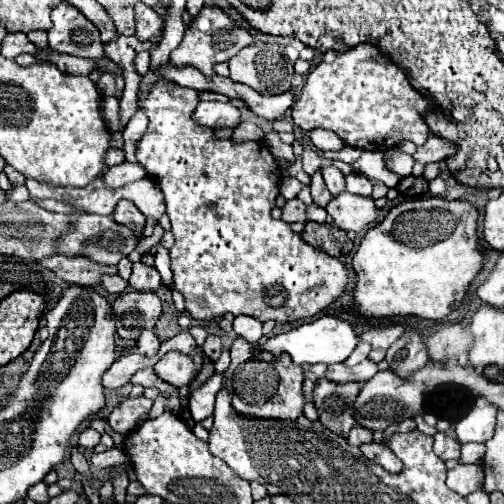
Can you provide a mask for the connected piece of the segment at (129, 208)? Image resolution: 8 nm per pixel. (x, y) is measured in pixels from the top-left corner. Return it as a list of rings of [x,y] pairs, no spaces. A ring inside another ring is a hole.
[[[120,201],[112,217],[116,219],[116,223],[124,223],[124,227],[132,227],[132,231],[136,231],[136,235],[142,237],[146,217],[138,211],[138,207],[132,201]]]

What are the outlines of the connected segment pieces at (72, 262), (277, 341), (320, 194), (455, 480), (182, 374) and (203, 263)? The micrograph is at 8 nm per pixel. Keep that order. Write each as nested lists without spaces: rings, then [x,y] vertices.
[[[50,255],[38,261],[38,265],[54,271],[60,279],[74,283],[74,285],[100,285],[102,273],[116,273],[116,267],[102,267],[90,259],[74,257],[68,259],[64,255]]]
[[[320,317],[316,321],[310,321],[310,323],[302,323],[298,327],[292,327],[290,331],[286,333],[278,333],[278,335],[272,335],[272,337],[266,337],[262,343],[254,345],[252,353],[254,355],[260,355],[262,351],[268,351],[272,355],[290,355],[292,361],[296,365],[304,365],[304,363],[342,363],[352,351],[354,347],[358,345],[358,337],[352,329],[350,323],[338,319],[338,317]]]
[[[316,171],[316,173],[312,175],[310,189],[312,189],[312,199],[314,199],[314,205],[318,205],[318,207],[326,207],[326,205],[328,205],[328,201],[332,199],[330,191],[328,191],[328,189],[326,189],[326,185],[324,185],[324,179],[322,179],[320,171]]]
[[[456,465],[454,469],[448,471],[448,479],[446,479],[446,485],[460,493],[460,495],[468,495],[476,489],[482,487],[482,481],[484,481],[484,473],[482,473],[482,467],[480,465]]]
[[[170,351],[154,365],[154,371],[164,383],[168,383],[172,387],[182,387],[192,379],[194,363],[192,363],[190,355]]]
[[[158,83],[152,93],[140,103],[140,107],[146,109],[146,115],[150,119],[148,123],[148,129],[144,133],[144,137],[140,139],[138,143],[138,149],[136,149],[136,157],[138,161],[146,167],[148,173],[156,173],[156,183],[158,187],[162,189],[164,193],[164,203],[166,203],[166,213],[170,217],[170,223],[172,223],[172,233],[174,233],[174,245],[170,249],[170,269],[174,273],[174,289],[178,289],[182,295],[184,295],[184,301],[186,301],[186,311],[190,317],[194,319],[202,319],[202,321],[210,321],[214,317],[220,317],[224,313],[232,313],[232,315],[252,315],[260,321],[268,321],[268,319],[274,319],[274,321],[296,321],[296,319],[306,319],[306,317],[312,317],[316,315],[318,311],[326,309],[336,297],[340,297],[340,293],[344,291],[346,283],[348,283],[348,269],[344,263],[340,263],[338,259],[310,247],[298,233],[294,233],[290,229],[290,225],[286,221],[280,221],[280,219],[272,219],[270,211],[274,207],[274,201],[276,201],[276,195],[278,195],[278,163],[274,161],[272,153],[266,149],[266,145],[262,141],[248,141],[248,143],[240,143],[240,145],[234,145],[230,143],[230,139],[226,141],[220,141],[220,139],[214,139],[212,135],[212,129],[208,127],[202,127],[198,123],[192,121],[192,111],[196,109],[198,105],[198,91],[196,89],[188,89],[188,87],[180,87],[176,83]]]

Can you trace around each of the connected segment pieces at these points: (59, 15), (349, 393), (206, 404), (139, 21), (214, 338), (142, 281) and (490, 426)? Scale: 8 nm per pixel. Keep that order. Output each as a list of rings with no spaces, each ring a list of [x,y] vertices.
[[[60,3],[52,11],[52,29],[48,29],[48,45],[54,51],[76,57],[104,57],[98,29],[74,7]]]
[[[320,379],[314,389],[314,403],[320,415],[320,423],[328,427],[332,433],[346,437],[348,431],[356,425],[352,417],[352,403],[358,395],[360,385],[358,383],[330,383],[326,379]]]
[[[212,375],[200,387],[190,391],[190,413],[194,421],[202,421],[212,415],[216,393],[222,389],[222,375]]]
[[[136,3],[134,11],[136,11],[136,37],[140,41],[150,41],[162,35],[164,21],[154,9],[146,7],[144,3]]]
[[[208,335],[208,339],[206,339],[206,343],[202,345],[202,351],[210,357],[210,359],[218,359],[220,357],[220,353],[222,353],[222,343],[220,343],[220,337],[218,335]]]
[[[134,263],[130,275],[130,287],[136,291],[156,291],[160,287],[160,275],[154,267],[144,263]]]
[[[492,403],[474,405],[458,423],[456,437],[460,443],[484,443],[494,435],[496,425],[496,407]]]

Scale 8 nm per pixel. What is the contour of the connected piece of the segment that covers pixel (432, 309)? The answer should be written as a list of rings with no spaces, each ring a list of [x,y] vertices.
[[[426,197],[416,201],[404,201],[392,207],[384,221],[384,231],[372,227],[360,241],[356,255],[352,257],[352,269],[356,273],[354,305],[368,319],[416,315],[422,319],[442,319],[464,299],[468,285],[482,269],[484,257],[476,239],[478,211],[468,201],[446,201],[442,197]]]

